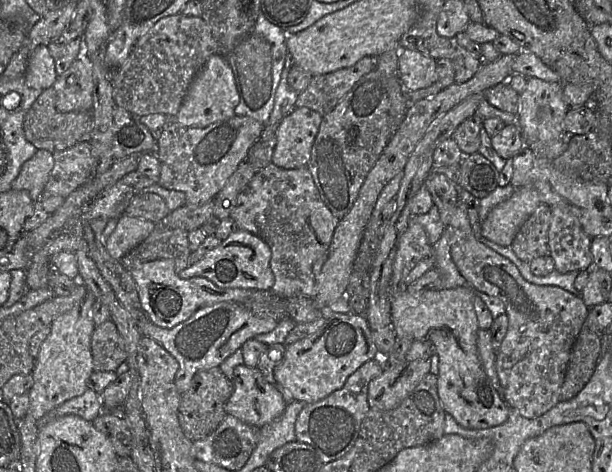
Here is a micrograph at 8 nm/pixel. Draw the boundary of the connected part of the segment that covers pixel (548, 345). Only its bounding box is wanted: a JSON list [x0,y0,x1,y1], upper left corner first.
[445,203,589,418]

